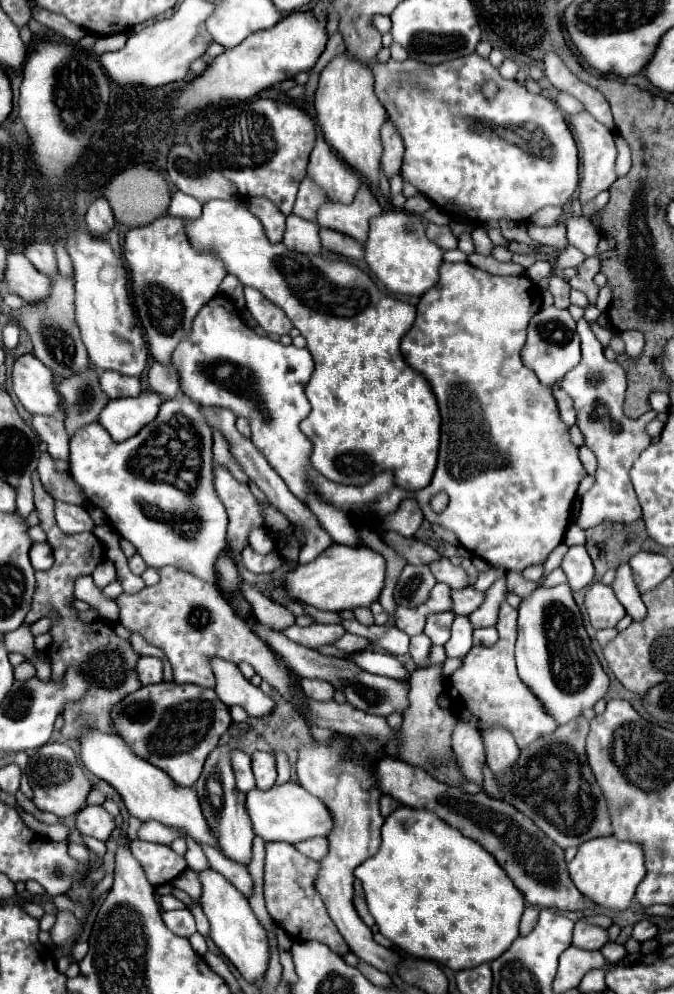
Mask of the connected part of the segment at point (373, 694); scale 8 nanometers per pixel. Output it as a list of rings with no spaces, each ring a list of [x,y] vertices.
[[[258,621],[252,623],[252,631],[262,639],[266,641],[274,651],[278,651],[282,655],[282,659],[300,675],[300,677],[310,677],[310,679],[322,679],[322,681],[328,681],[332,683],[334,687],[340,687],[340,691],[346,695],[346,701],[350,705],[354,705],[356,709],[362,709],[364,713],[374,713],[374,715],[390,715],[392,711],[404,711],[406,705],[408,705],[408,687],[398,681],[398,679],[390,679],[390,677],[382,677],[382,675],[372,675],[364,669],[360,669],[356,663],[348,661],[348,659],[338,659],[338,657],[328,657],[328,655],[322,655],[314,649],[304,649],[302,645],[296,645],[294,641],[286,639],[284,633],[280,631],[274,631],[274,629],[268,629],[264,625],[260,625]]]

